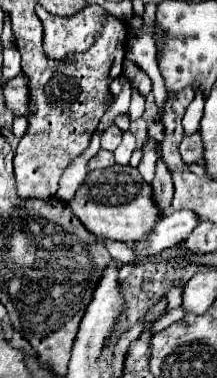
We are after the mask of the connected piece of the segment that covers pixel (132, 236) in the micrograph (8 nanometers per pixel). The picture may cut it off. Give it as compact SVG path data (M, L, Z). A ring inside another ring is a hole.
M122 165L90 171L68 205L90 233L110 241L134 243L152 231L160 219L160 211L152 207L152 187L142 179L138 169Z

